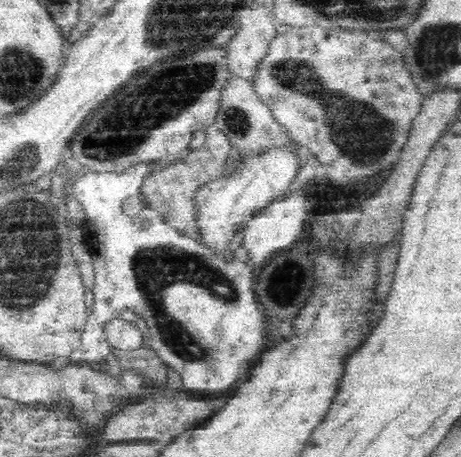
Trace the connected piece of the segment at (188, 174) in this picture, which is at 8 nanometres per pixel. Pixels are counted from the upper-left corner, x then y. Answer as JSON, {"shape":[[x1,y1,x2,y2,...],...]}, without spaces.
{"shape":[[215,124,204,127,206,130,206,142,199,149,193,149,182,159,158,170,146,174,142,178,140,186,142,194,146,196,147,202,154,210,164,217,168,226,179,230,180,234,188,235,188,238,198,239,198,227,196,227,196,211,194,211,194,192,212,178,220,178,226,172,226,162,233,146,228,137]]}

